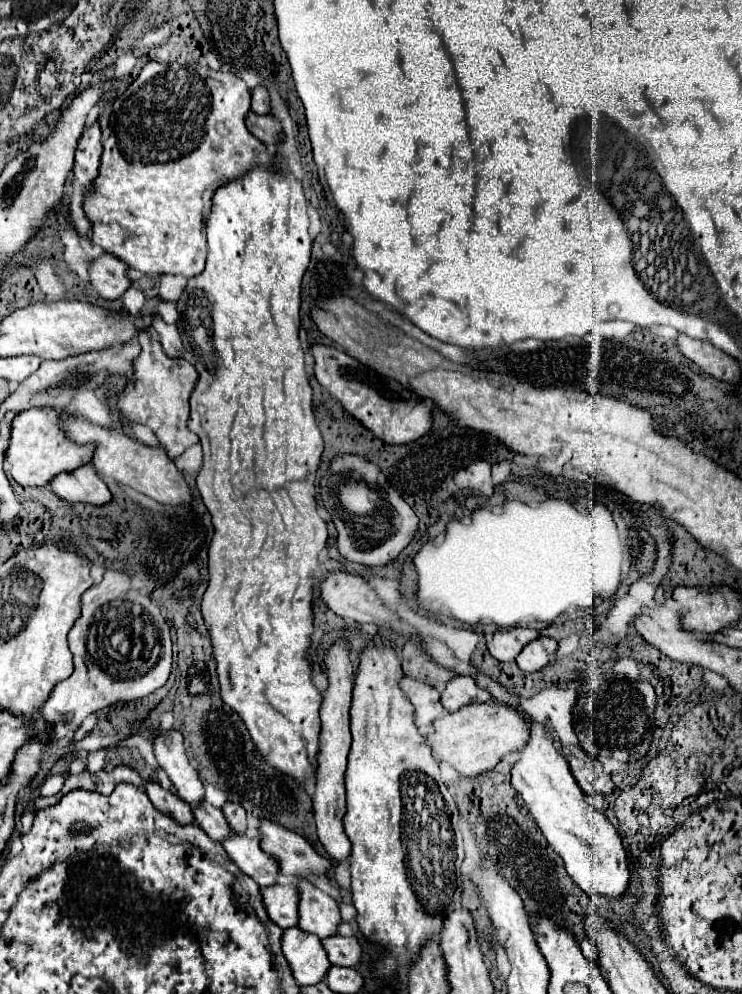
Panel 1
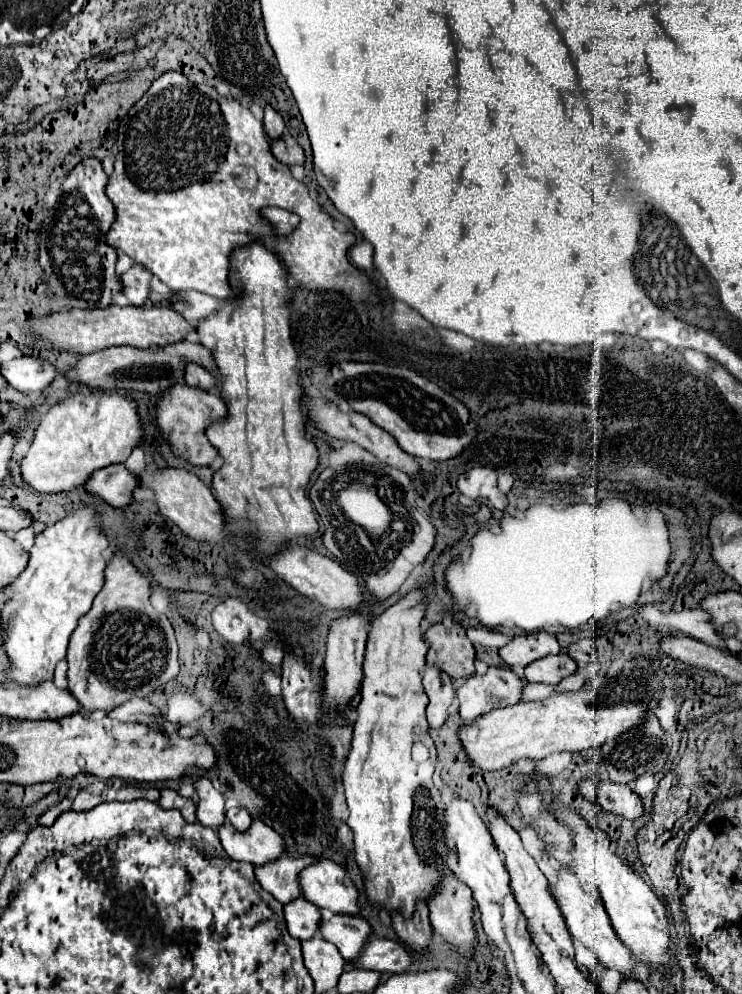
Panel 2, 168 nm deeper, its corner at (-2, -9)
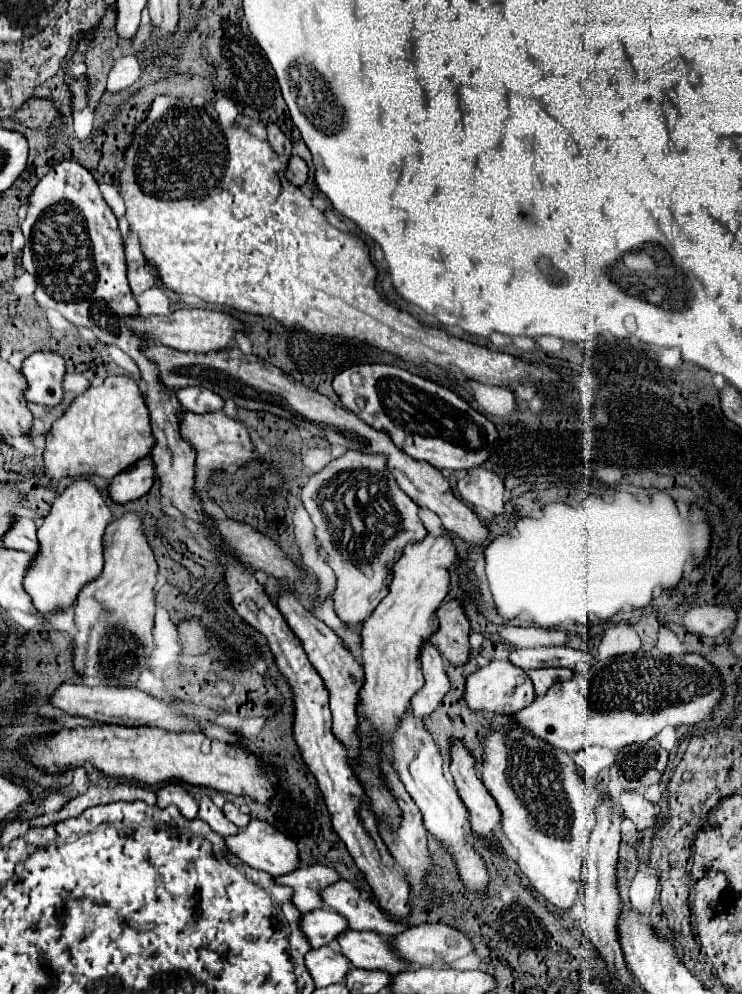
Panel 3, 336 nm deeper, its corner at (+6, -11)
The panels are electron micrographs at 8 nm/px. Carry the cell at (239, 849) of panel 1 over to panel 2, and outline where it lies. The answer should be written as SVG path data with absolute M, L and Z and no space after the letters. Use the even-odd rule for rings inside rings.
M280 857L268 865L256 867L256 879L260 881L262 889L272 893L280 903L288 903L302 897L298 875L302 869L306 869L316 861L318 857L300 857L300 859Z

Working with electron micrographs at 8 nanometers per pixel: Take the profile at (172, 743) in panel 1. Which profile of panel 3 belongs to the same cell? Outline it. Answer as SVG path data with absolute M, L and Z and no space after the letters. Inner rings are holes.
M202 795L200 799L200 811L198 811L198 817L202 821L206 821L210 825L212 831L216 831L218 835L222 837L228 837L228 835L234 835L234 831L238 829L234 823L230 823L224 813L212 803L212 799L208 795Z

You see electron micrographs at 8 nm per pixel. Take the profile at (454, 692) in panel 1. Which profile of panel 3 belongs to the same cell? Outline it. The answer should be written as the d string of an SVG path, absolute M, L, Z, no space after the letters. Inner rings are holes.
M492 661L486 667L468 675L462 699L466 701L470 711L486 711L492 715L506 715L506 713L516 713L518 709L532 703L534 687L524 669L514 667L510 661Z

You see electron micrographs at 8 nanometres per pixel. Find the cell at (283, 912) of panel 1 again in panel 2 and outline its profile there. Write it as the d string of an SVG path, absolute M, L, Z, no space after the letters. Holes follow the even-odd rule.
M304 897L284 905L284 913L286 913L288 931L290 931L292 937L306 941L306 939L312 939L318 933L322 913L320 913L320 909L316 909L316 905L312 905Z

